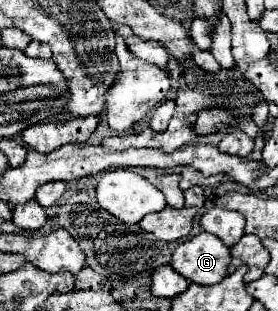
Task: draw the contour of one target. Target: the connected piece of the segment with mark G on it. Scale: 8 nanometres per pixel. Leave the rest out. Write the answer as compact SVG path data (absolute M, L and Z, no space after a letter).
M205 231L179 243L171 255L171 267L197 285L219 283L227 275L229 261L229 247Z

